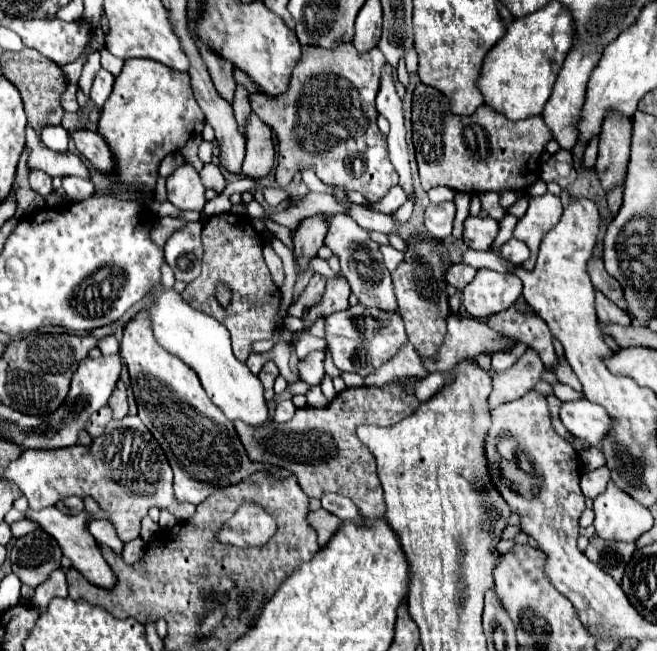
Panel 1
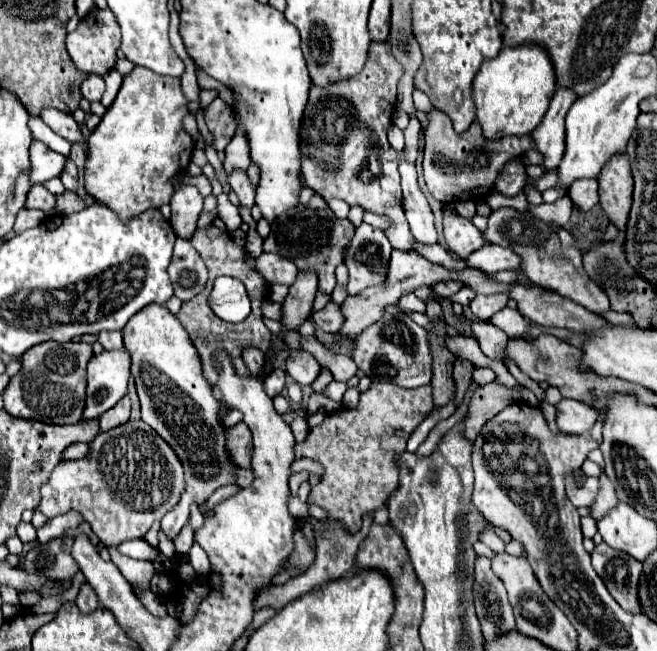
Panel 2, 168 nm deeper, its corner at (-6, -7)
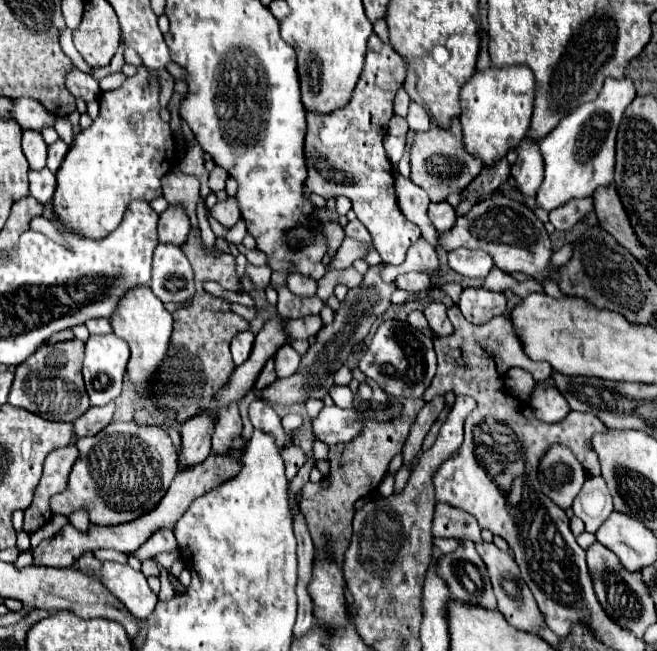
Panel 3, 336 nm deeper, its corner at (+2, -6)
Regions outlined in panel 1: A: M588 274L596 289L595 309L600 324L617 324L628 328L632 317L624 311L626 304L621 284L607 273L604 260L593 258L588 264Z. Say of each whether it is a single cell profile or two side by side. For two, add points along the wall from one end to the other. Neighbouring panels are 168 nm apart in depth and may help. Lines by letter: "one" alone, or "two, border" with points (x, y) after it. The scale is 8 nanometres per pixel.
A: two, border (596, 290), (602, 292), (619, 307), (623, 308)

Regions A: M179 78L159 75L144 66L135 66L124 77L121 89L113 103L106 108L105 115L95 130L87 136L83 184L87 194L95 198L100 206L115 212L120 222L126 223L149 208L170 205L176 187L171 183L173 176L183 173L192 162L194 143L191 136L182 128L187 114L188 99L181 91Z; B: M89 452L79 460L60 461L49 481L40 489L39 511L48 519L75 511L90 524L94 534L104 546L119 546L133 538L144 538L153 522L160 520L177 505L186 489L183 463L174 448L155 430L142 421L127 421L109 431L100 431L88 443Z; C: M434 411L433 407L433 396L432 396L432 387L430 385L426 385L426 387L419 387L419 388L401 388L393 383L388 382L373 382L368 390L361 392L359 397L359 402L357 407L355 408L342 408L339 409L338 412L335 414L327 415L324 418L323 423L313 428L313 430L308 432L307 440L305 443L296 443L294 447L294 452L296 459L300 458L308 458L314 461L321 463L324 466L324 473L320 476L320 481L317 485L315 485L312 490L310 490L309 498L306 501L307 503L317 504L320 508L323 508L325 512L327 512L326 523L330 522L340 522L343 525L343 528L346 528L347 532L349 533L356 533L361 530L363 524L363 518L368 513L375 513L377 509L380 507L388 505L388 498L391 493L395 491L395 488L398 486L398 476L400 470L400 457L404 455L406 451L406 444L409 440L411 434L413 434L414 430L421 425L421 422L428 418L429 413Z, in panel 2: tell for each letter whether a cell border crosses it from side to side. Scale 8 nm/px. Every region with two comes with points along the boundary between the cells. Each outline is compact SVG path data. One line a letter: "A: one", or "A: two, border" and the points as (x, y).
A: one
B: one
C: one

